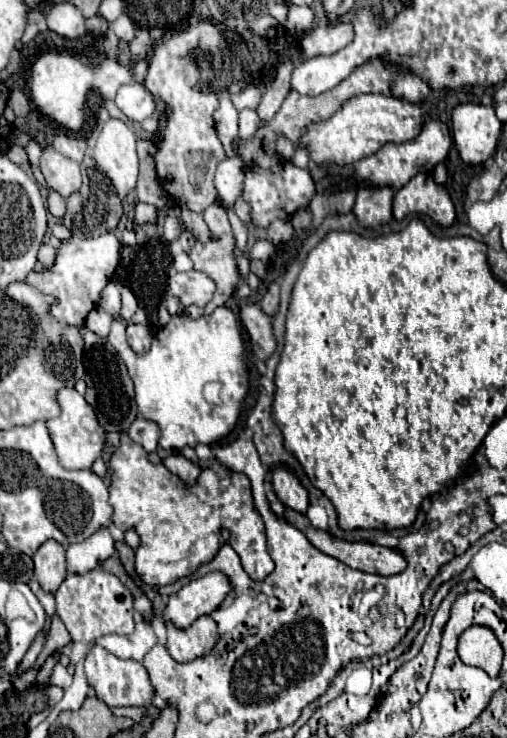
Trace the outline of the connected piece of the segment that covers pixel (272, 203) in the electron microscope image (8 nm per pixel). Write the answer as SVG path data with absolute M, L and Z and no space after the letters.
M278 162L272 168L248 168L244 180L244 200L252 208L252 224L268 228L274 220L288 220L298 208L308 208L316 196L316 182L306 168L298 168L292 162Z

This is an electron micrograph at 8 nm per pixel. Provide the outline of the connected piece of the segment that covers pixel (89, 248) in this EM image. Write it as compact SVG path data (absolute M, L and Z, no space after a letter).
M104 234L100 238L76 238L72 236L68 242L62 242L62 248L58 250L54 266L46 268L42 274L32 272L26 282L34 288L42 290L44 294L56 296L58 306L50 310L52 316L62 318L68 324L84 328L84 320L88 312L96 306L98 296L102 288L110 282L116 266L118 266L118 250L120 240L114 234Z

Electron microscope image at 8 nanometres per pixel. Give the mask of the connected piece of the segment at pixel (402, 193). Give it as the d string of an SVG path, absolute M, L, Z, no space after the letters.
M418 174L404 188L394 192L394 218L402 220L410 212L424 212L438 226L448 228L456 220L454 204L446 188L438 186L432 176Z

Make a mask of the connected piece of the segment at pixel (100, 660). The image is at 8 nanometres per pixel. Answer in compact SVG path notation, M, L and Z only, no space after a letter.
M94 646L84 662L86 678L90 686L96 690L96 696L106 702L110 708L114 706L150 706L150 700L154 696L154 688L150 684L146 668L136 660L122 660L114 654L110 654L102 646Z

